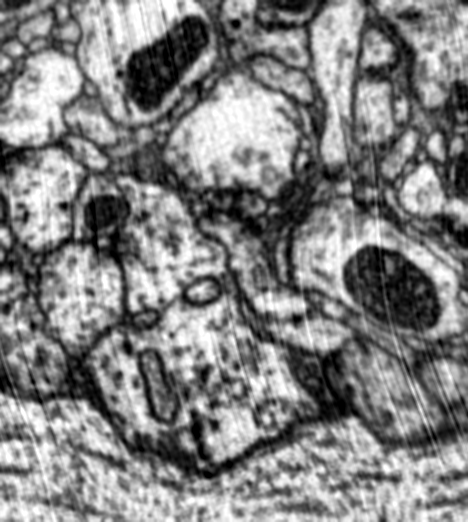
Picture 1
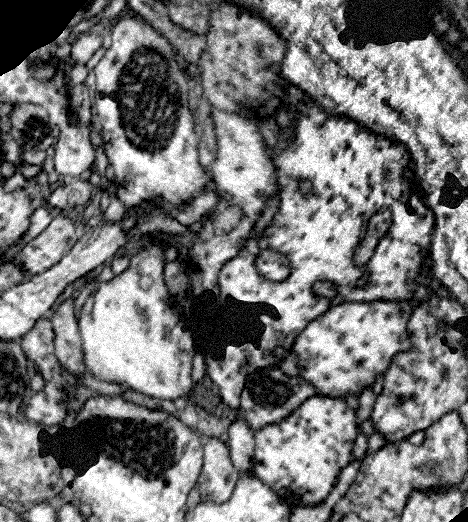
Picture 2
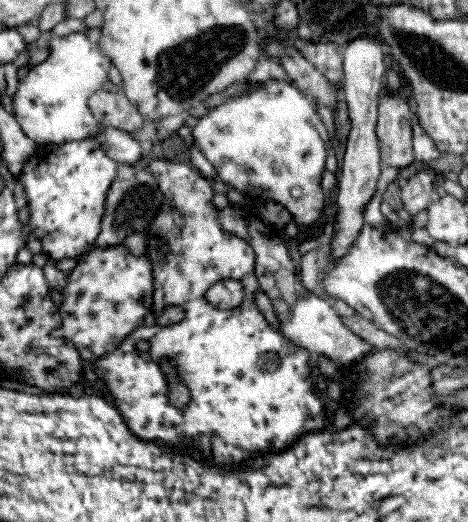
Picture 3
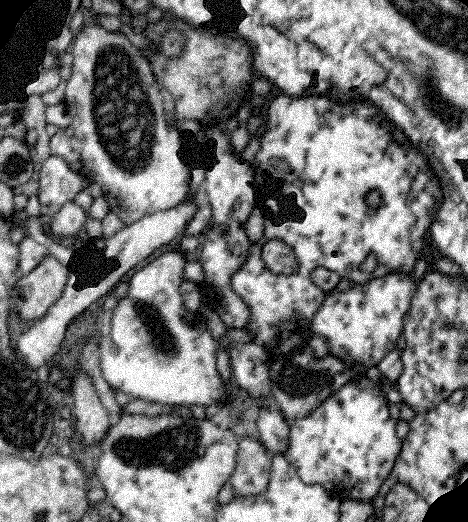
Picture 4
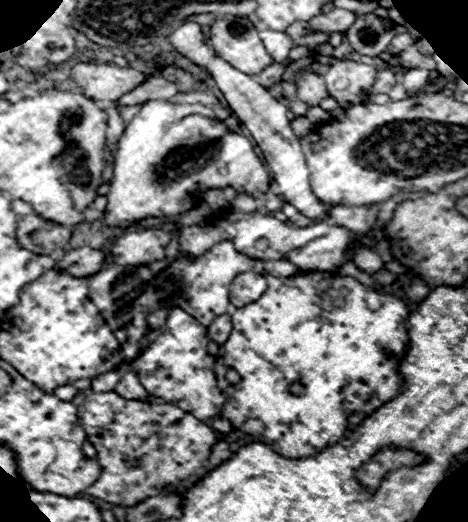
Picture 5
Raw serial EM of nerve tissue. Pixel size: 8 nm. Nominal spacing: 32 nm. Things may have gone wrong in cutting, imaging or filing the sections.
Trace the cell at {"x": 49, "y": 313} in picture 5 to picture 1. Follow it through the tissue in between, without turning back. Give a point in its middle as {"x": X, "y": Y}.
{"x": 40, "y": 185}

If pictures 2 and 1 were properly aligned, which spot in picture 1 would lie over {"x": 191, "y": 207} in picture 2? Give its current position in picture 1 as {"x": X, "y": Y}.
{"x": 288, "y": 255}

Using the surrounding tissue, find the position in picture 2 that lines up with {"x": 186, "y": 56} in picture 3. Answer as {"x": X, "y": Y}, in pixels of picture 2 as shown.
{"x": 137, "y": 454}

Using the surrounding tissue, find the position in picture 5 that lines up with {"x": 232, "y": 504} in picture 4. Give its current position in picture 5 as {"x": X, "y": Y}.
{"x": 8, "y": 214}

